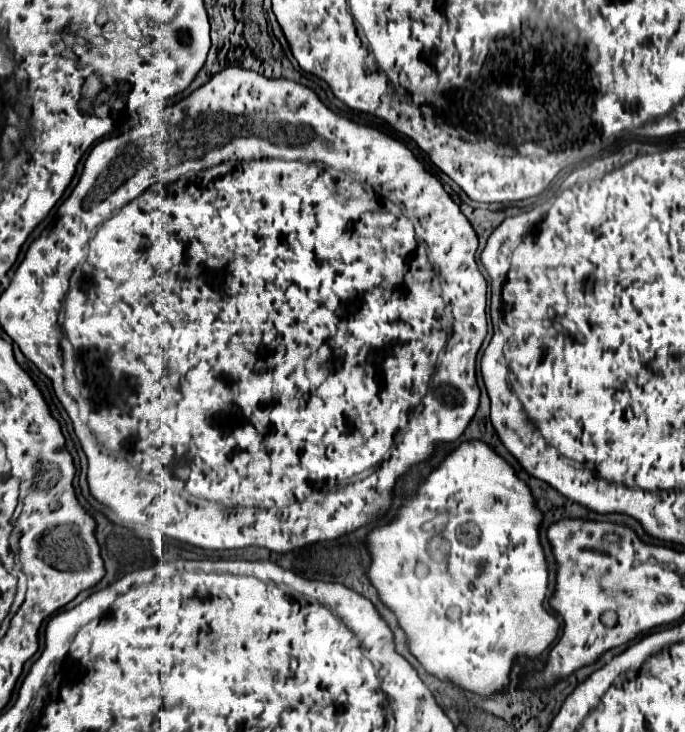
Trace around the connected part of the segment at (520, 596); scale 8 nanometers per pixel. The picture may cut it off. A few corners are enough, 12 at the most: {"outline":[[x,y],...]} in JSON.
{"outline":[[463,442],[367,536],[429,674],[555,640],[531,490]]}

